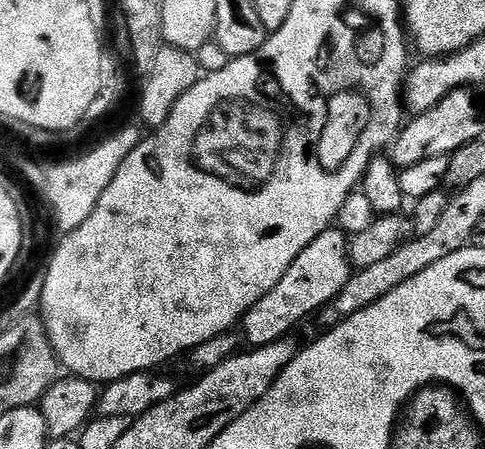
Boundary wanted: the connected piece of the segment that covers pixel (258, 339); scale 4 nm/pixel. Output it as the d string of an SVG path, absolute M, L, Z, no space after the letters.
M332 226L313 238L313 242L309 242L309 246L297 254L293 266L285 270L281 282L277 282L277 286L273 286L273 290L258 300L243 316L241 336L246 343L248 340L251 348L264 348L267 344L275 344L284 339L294 324L301 323L310 312L318 313L325 305L332 303L337 294L341 294L353 271L348 241L347 233Z

